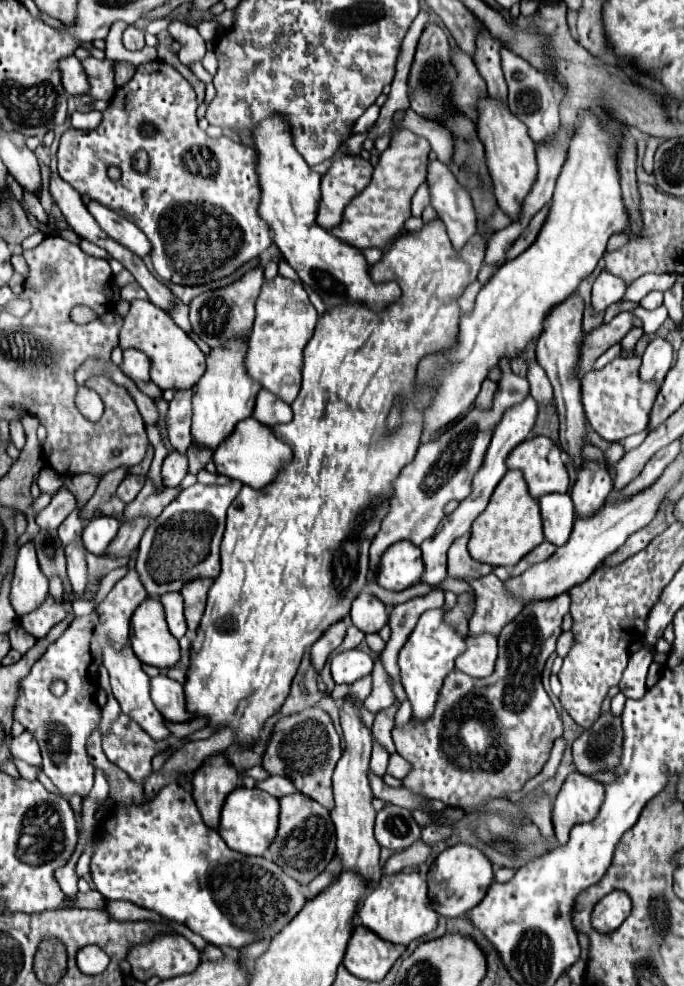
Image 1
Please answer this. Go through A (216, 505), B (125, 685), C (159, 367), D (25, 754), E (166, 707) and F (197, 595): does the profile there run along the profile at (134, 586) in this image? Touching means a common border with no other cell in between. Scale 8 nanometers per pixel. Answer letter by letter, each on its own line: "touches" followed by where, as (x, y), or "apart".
A: touches (141, 581)
B: touches (114, 645)
C: apart
D: touches (38, 745)
E: apart
F: apart

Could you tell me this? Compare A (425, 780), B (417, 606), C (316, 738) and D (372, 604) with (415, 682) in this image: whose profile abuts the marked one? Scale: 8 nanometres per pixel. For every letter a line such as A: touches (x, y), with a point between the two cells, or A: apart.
A: touches (436, 704)
B: touches (408, 638)
C: apart
D: apart

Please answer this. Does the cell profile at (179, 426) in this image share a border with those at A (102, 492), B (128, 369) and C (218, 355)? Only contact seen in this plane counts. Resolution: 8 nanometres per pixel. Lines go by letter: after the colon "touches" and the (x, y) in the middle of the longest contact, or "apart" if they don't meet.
A: apart
B: apart
C: touches (191, 416)

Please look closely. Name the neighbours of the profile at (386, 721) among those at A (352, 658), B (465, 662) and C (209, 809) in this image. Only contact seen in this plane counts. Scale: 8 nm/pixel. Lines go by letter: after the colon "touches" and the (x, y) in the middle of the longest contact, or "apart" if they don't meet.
A: apart
B: apart
C: apart

